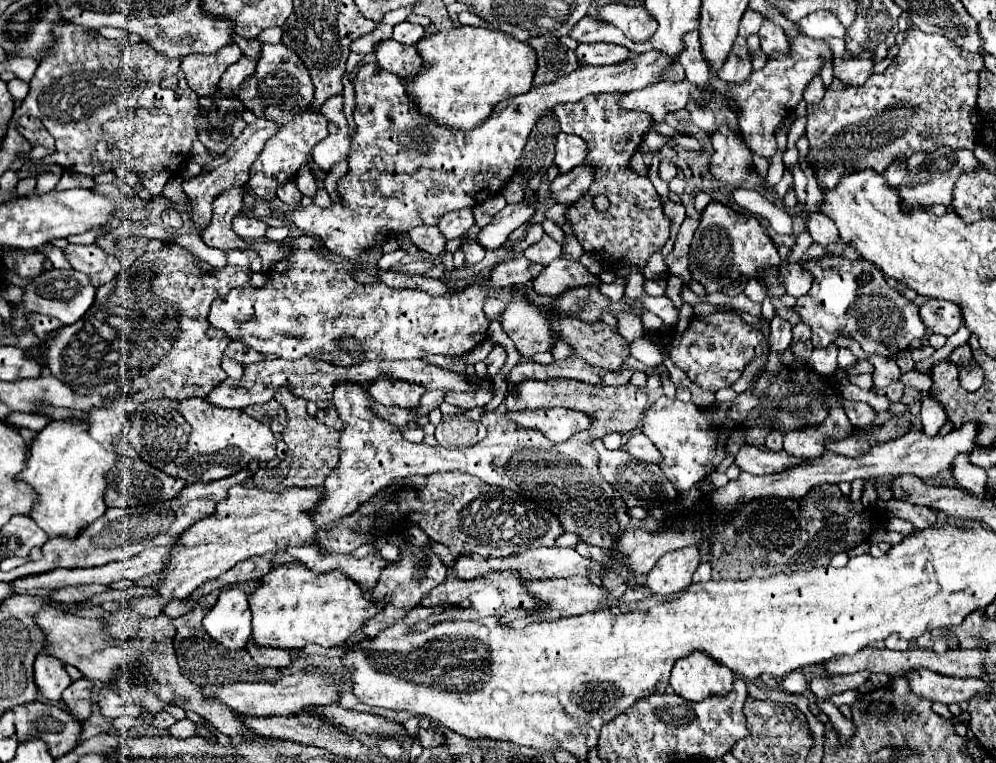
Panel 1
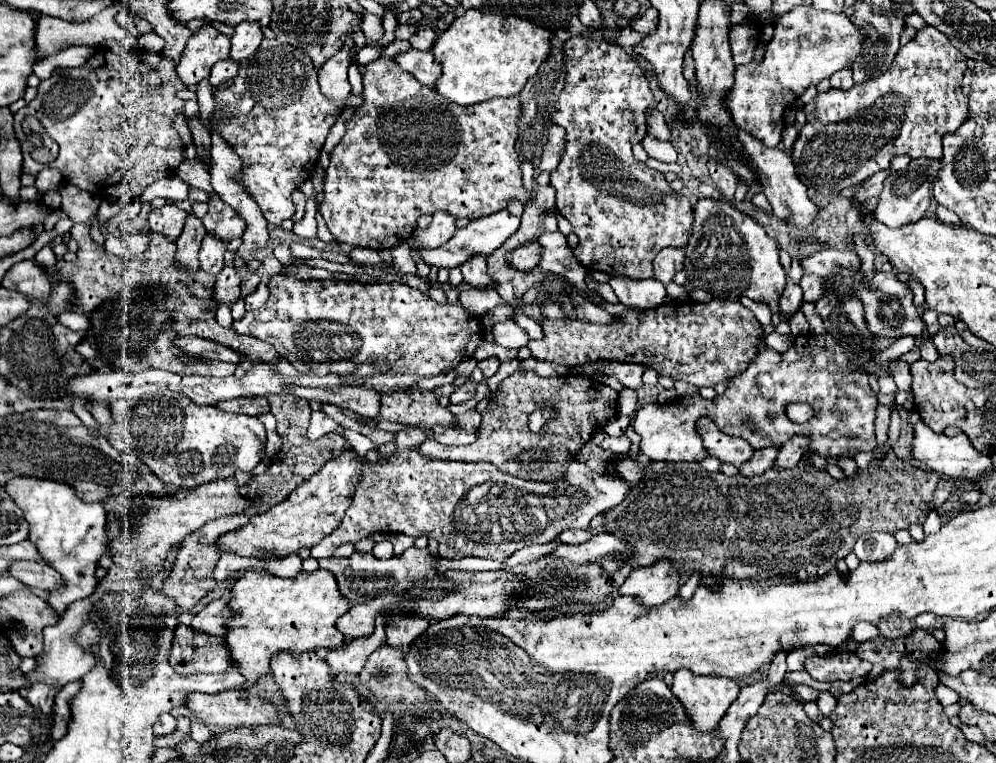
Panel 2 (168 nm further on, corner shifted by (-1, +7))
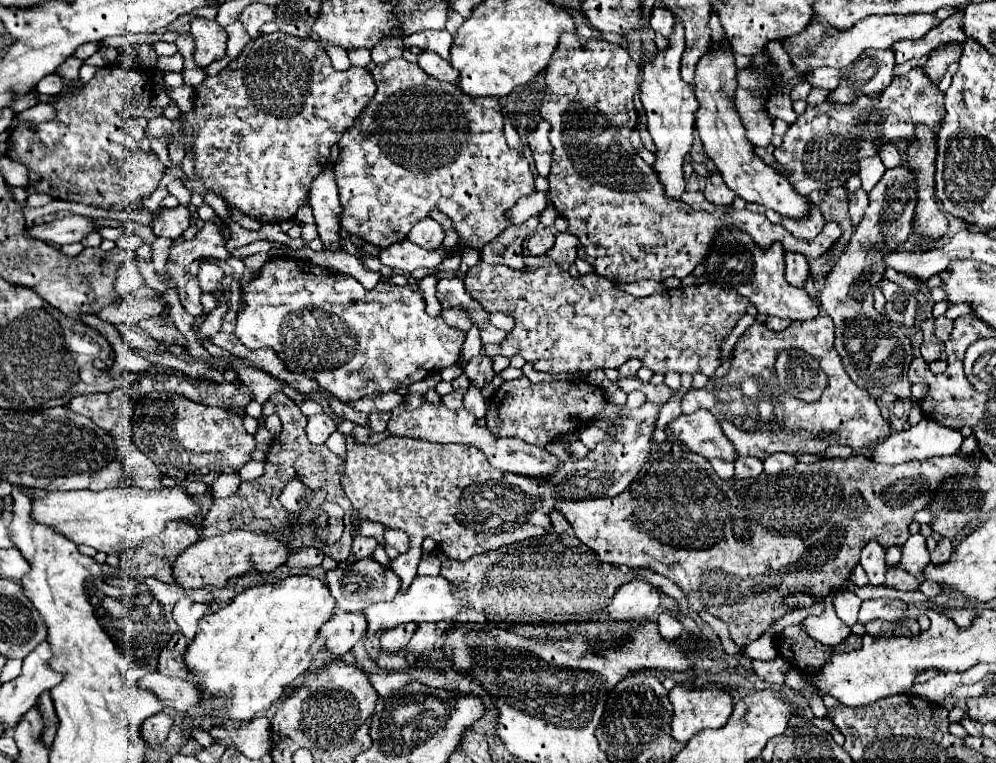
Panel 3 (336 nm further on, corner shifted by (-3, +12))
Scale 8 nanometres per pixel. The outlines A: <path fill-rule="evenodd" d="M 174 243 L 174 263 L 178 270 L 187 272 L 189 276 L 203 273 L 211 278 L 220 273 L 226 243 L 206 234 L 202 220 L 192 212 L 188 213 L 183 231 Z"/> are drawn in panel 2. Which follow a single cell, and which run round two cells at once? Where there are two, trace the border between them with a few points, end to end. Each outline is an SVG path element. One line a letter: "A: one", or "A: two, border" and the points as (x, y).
A: two, border (206, 234), (198, 251), (199, 269), (201, 272)

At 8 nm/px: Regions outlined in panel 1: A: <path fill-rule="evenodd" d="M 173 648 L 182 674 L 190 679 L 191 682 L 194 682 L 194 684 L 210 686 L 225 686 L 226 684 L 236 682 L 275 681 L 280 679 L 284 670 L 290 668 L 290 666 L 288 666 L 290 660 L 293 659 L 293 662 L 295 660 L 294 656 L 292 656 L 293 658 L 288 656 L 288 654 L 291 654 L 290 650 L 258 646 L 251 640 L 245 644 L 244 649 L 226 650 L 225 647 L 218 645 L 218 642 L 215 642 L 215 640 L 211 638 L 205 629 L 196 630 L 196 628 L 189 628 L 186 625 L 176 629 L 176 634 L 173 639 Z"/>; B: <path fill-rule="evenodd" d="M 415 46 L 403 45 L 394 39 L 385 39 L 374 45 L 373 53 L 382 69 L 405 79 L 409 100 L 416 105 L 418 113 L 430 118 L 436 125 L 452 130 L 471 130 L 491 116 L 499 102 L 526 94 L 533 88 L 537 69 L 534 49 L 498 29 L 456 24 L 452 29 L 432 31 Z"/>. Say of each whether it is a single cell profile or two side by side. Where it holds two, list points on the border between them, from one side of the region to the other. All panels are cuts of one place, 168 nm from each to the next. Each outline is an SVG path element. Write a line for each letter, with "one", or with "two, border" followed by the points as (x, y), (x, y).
A: two, border (244, 649), (260, 665), (277, 667), (283, 670)
B: two, border (415, 46), (422, 64), (414, 76), (405, 79)

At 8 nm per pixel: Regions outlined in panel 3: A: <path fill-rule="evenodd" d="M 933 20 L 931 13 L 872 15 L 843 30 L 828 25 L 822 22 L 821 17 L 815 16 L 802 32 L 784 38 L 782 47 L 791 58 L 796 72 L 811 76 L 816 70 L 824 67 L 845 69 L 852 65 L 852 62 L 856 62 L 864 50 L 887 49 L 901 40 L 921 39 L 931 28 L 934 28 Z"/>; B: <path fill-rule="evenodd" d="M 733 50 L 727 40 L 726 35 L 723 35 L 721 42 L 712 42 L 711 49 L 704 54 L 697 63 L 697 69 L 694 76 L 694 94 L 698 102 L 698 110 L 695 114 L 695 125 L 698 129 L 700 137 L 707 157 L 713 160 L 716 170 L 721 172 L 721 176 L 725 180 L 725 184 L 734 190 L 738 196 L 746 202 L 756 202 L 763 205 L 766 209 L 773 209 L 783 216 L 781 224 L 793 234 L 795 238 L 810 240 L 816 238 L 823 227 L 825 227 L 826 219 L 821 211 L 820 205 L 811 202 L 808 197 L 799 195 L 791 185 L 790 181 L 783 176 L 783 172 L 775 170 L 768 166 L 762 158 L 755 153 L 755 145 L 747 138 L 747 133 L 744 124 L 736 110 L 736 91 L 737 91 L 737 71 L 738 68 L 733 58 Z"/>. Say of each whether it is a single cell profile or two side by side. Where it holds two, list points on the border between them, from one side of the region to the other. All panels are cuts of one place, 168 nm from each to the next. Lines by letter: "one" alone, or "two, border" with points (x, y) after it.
A: one
B: two, border (809, 200), (806, 215), (802, 217), (785, 215), (783, 217)

